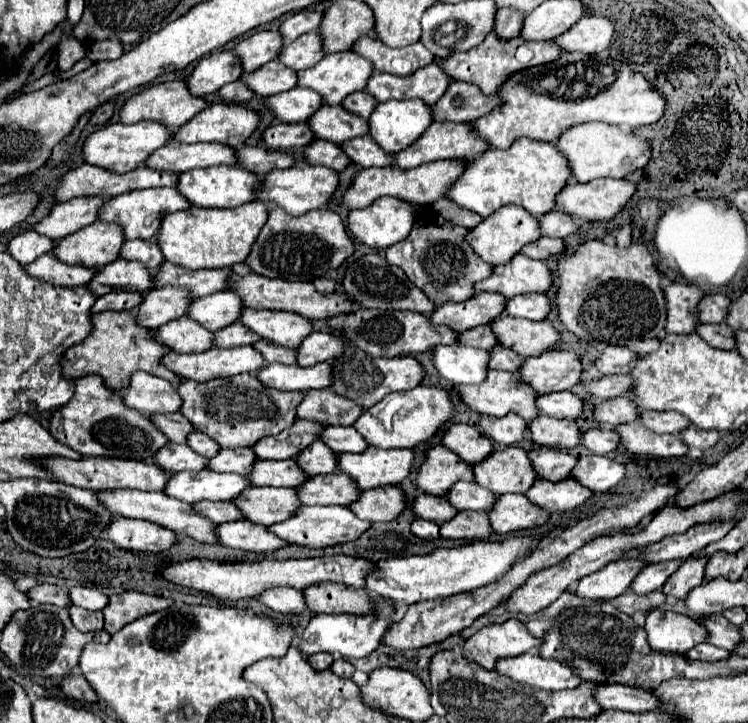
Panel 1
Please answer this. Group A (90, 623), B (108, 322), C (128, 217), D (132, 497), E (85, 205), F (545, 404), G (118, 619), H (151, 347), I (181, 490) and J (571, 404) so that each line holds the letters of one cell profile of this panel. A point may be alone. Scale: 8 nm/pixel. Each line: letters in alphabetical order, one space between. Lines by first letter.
A
B H
C
D
E
F J
G
I

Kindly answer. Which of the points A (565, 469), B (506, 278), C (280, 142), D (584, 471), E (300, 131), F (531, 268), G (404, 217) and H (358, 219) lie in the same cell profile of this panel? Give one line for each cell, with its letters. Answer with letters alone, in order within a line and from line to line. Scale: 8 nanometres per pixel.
A
B F
C E
D
G H

